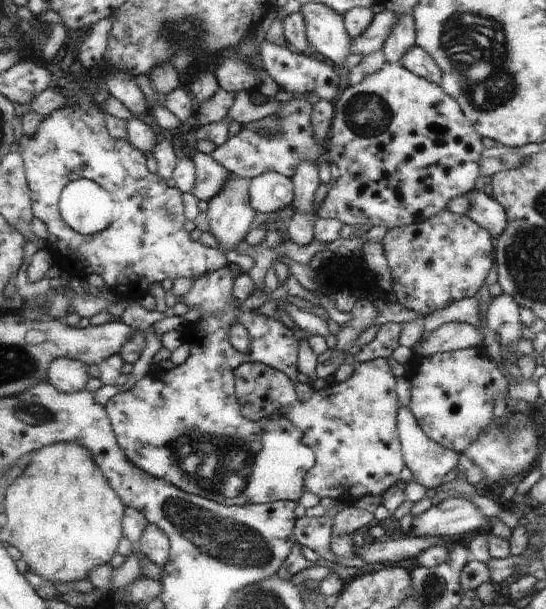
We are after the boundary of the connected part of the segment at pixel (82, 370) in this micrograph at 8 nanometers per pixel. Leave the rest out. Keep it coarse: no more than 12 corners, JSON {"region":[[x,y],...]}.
{"region":[[61,357],[50,364],[48,380],[66,393],[86,389],[83,361]]}

